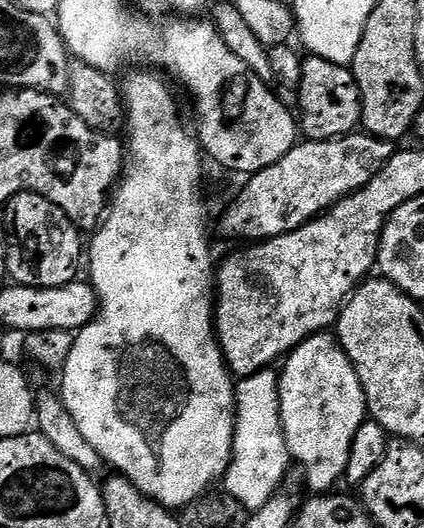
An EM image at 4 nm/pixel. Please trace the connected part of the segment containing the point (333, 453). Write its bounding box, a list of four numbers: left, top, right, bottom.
[279,332,368,494]

